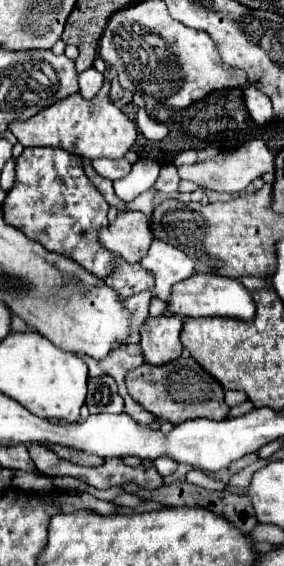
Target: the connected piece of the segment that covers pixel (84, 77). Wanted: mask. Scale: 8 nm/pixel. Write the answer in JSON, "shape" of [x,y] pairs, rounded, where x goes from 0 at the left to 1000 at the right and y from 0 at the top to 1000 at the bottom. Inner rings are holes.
{"shape":[[[313,120],[278,131],[278,166],[292,173],[327,173],[349,163],[356,148],[363,148],[363,131],[342,127],[335,120]]]}

